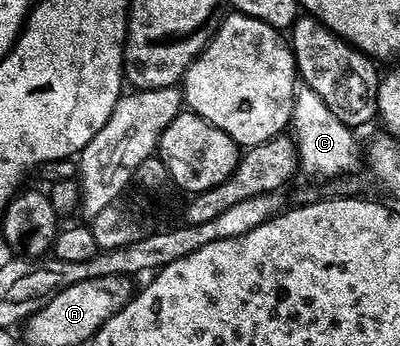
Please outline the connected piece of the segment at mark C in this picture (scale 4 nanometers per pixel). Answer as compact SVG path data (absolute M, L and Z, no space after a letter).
M304 84L298 85L297 94L293 97L293 117L291 119L291 137L293 145L297 147L297 160L300 173L314 174L317 178L333 178L336 174L343 174L347 170L356 168L356 162L359 162L359 146L353 139L354 131L348 126L344 126L311 92L311 88Z

